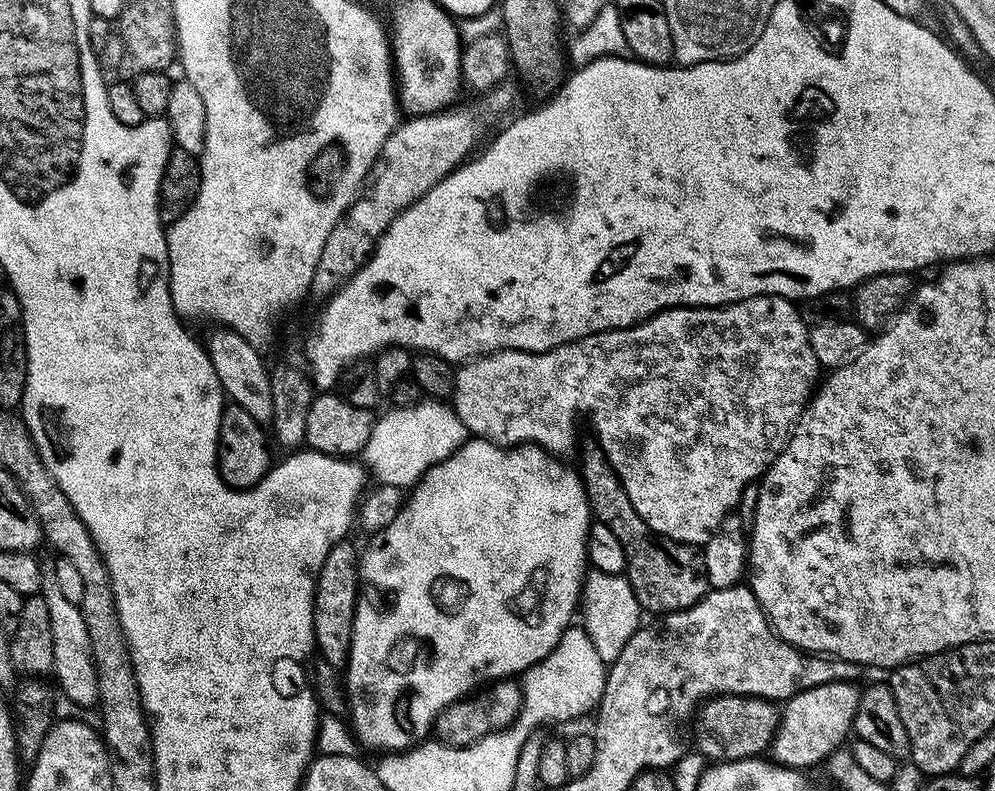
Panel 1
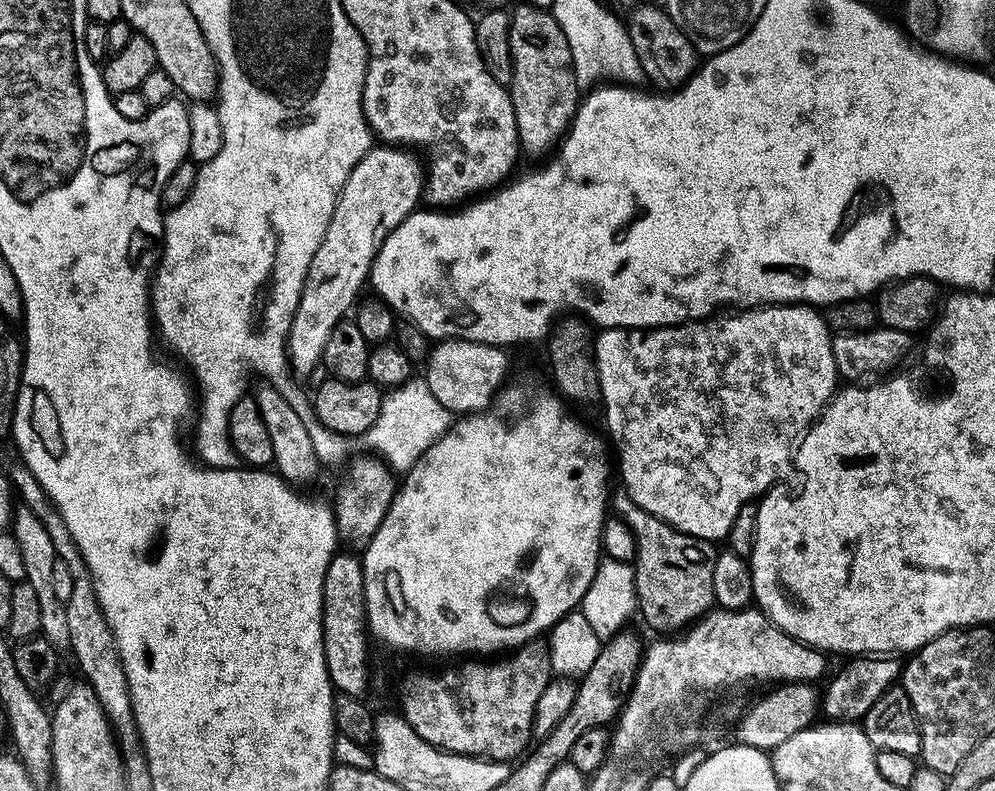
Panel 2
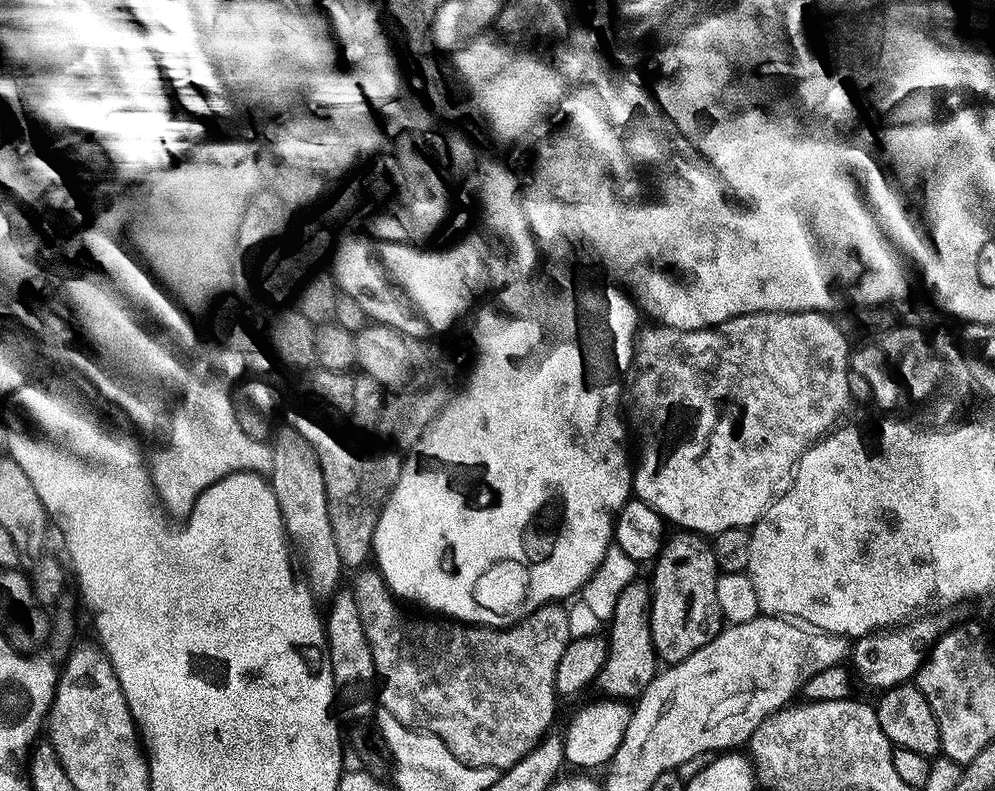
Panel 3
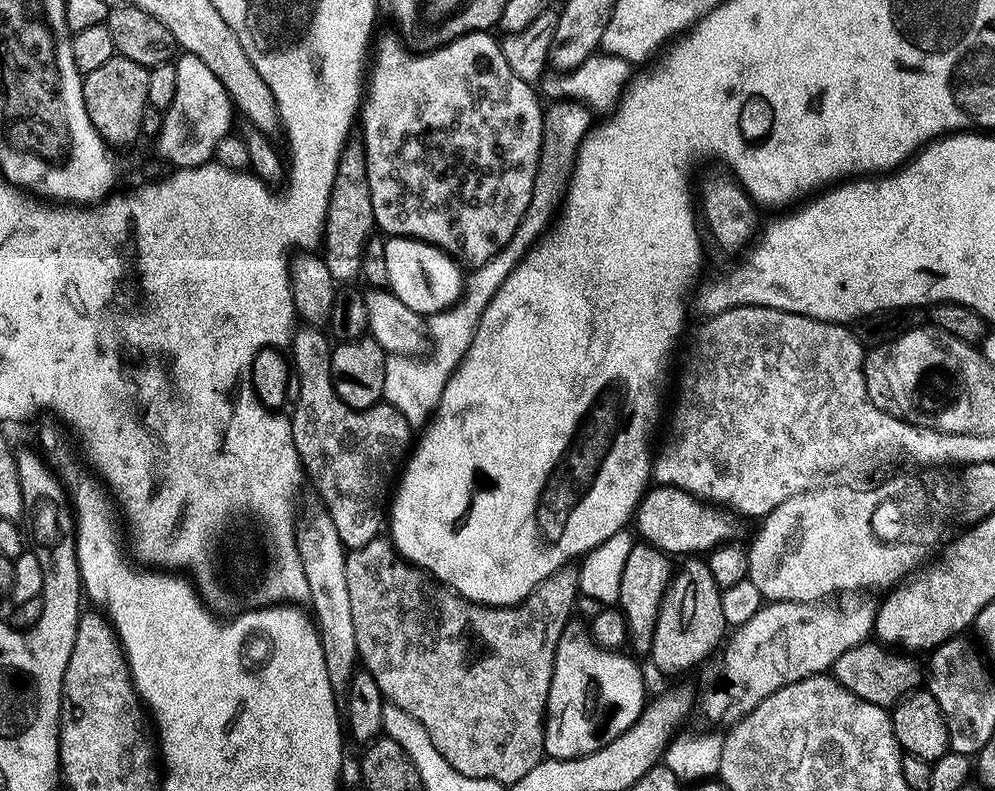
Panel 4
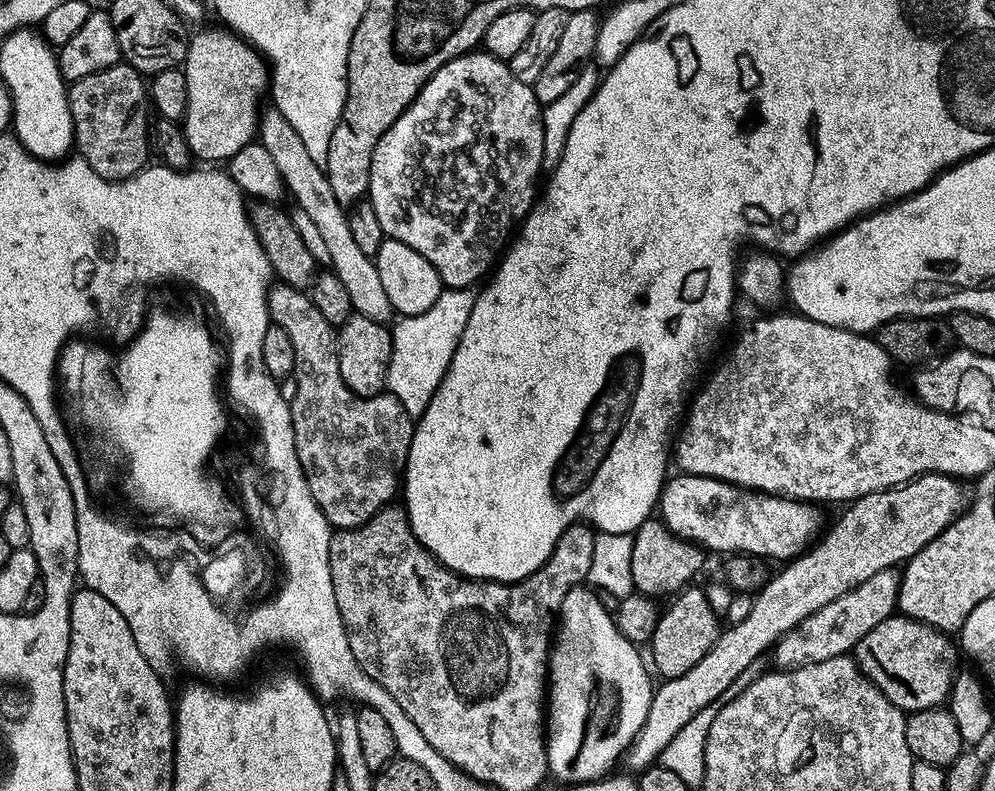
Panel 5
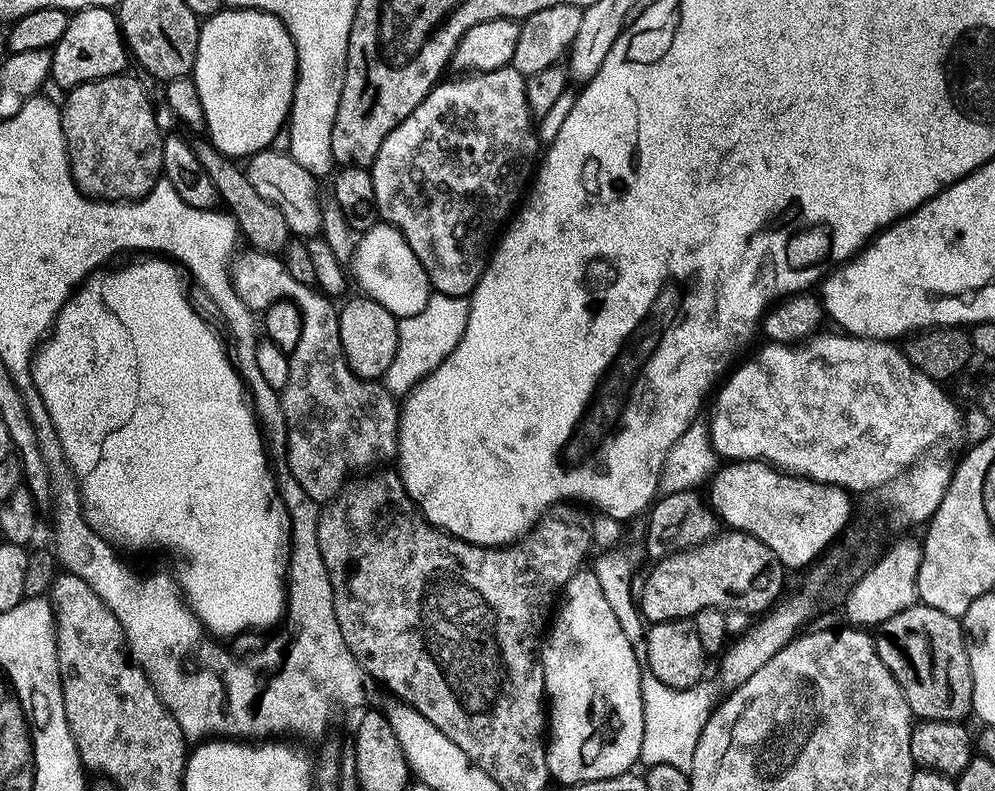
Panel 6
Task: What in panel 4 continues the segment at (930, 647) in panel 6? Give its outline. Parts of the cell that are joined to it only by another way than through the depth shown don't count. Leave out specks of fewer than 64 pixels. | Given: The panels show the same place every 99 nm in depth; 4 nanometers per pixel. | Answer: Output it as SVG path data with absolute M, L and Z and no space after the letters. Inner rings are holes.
M867 640L853 649L847 650L831 666L831 675L846 690L872 705L879 708L891 709L895 707L905 696L911 695L921 687L924 680L923 669L913 661L913 657L898 653L889 652L882 644L874 640Z

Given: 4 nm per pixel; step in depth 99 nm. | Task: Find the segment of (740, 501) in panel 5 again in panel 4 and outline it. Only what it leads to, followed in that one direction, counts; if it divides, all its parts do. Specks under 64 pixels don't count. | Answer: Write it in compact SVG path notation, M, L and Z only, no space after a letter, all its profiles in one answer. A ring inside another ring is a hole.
M652 486L645 491L636 508L635 531L639 539L669 554L677 552L680 558L689 554L708 554L725 542L731 541L736 532L737 517L714 504L699 500L677 488Z

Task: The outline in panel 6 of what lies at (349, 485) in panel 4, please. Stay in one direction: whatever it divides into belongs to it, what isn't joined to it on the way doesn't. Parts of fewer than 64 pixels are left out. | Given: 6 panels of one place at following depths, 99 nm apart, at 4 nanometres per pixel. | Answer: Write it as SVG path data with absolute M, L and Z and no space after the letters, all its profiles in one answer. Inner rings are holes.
M237 251L230 264L232 285L245 306L253 310L263 310L274 301L287 298L300 307L302 338L298 338L298 346L288 357L289 377L286 386L278 392L284 421L288 427L288 465L298 486L306 490L311 500L335 501L357 474L367 473L364 472L367 468L376 468L387 460L397 459L400 404L383 383L362 380L349 370L338 334L340 313L337 305L315 287L294 282L294 277L290 275L290 270L286 270L279 255L247 251Z

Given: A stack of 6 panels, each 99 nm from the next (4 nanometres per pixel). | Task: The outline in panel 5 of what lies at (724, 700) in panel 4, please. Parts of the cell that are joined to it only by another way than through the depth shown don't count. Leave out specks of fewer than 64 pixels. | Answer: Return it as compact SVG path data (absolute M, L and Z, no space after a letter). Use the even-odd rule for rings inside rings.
M895 569L876 572L858 587L840 595L834 602L827 603L822 610L804 619L799 626L780 637L772 652L775 665L780 668L800 667L814 661L847 655L874 626L895 613L899 592L900 579Z

